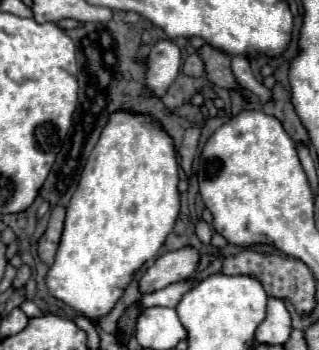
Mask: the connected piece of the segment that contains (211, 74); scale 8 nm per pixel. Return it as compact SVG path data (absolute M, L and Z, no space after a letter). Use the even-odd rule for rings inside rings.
M208 44L200 46L196 52L202 58L204 68L206 68L206 76L212 84L216 84L220 88L238 88L234 74L230 70L230 56L226 52L216 50Z

